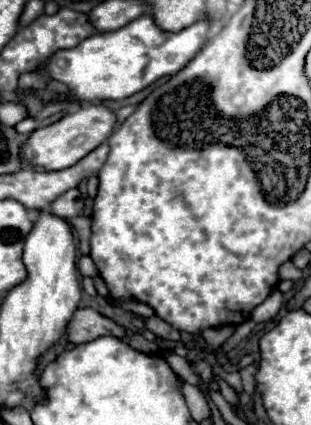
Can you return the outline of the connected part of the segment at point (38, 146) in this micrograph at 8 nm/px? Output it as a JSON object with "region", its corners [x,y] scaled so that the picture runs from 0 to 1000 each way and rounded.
{"region":[[[309,242],[264,247],[251,261],[206,271],[186,289],[129,299],[109,313],[96,313],[96,327],[84,327],[71,341],[77,393],[122,388],[148,402],[193,402],[193,398],[232,393],[270,365],[283,365],[322,336],[334,336],[354,322],[367,294],[373,294],[373,266],[341,247],[309,247]]]}

